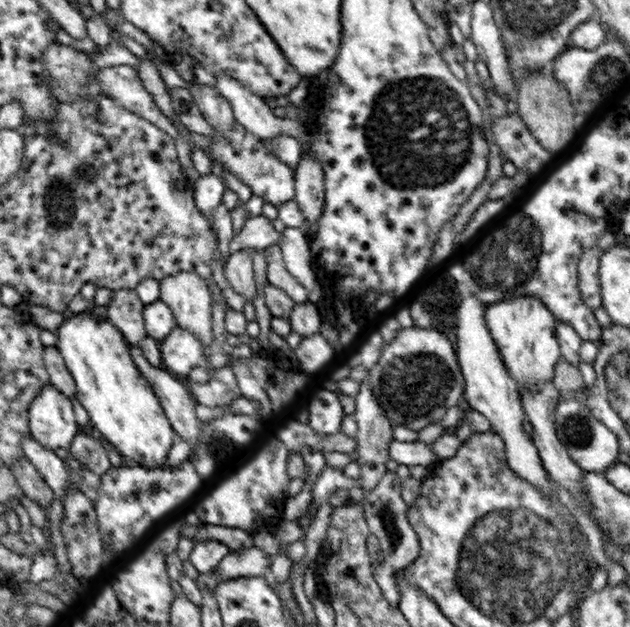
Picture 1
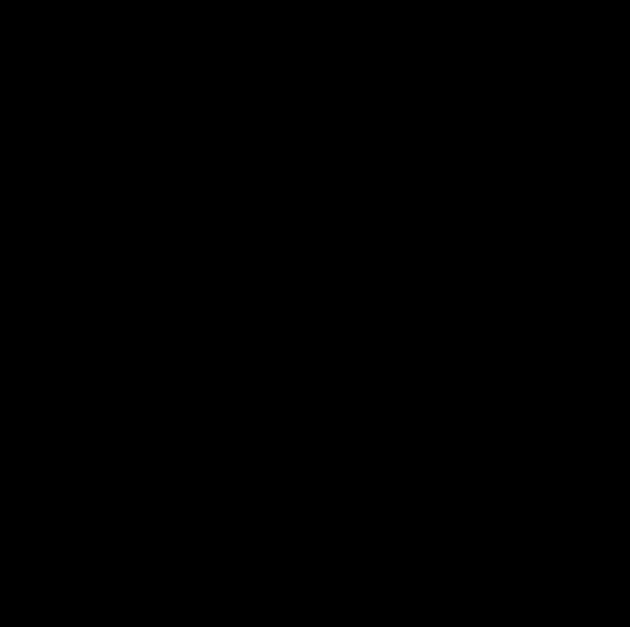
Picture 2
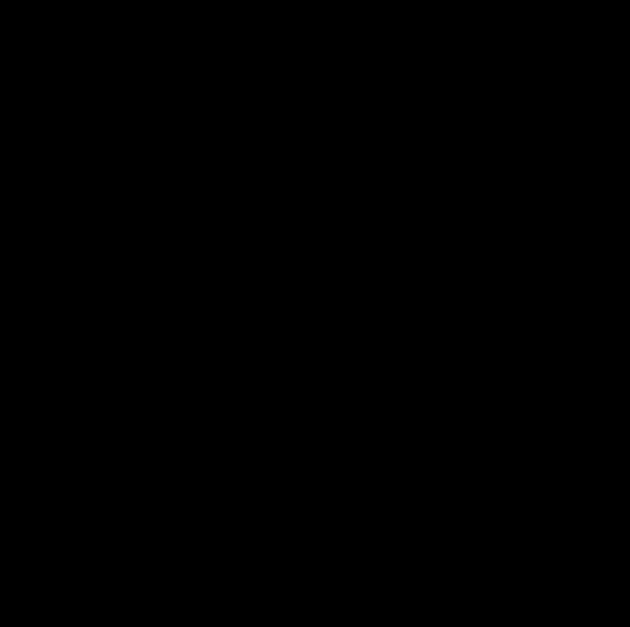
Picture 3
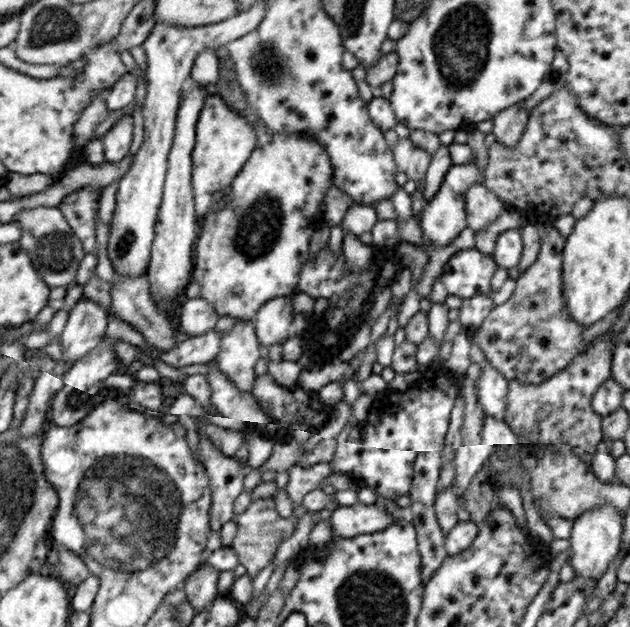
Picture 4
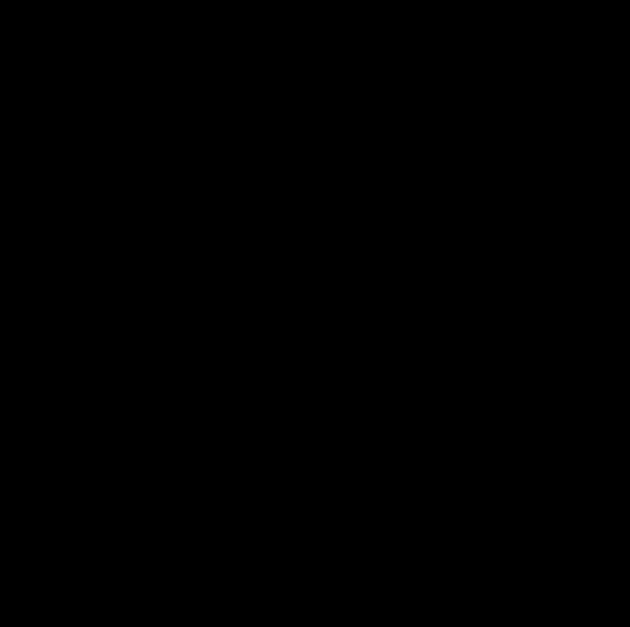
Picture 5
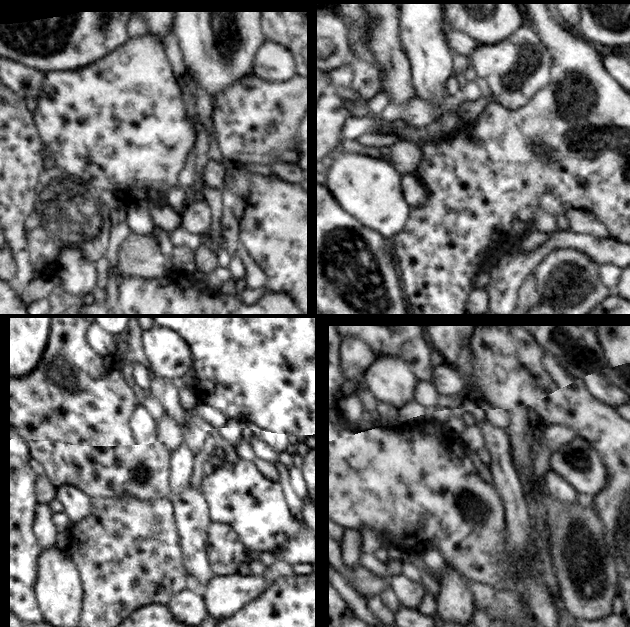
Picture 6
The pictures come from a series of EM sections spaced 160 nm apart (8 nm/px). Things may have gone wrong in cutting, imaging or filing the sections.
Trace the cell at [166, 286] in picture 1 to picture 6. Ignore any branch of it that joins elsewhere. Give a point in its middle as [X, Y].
[139, 256]

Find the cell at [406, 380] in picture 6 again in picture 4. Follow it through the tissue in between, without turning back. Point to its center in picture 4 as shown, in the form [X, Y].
[238, 351]

